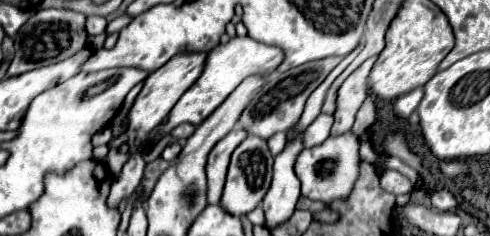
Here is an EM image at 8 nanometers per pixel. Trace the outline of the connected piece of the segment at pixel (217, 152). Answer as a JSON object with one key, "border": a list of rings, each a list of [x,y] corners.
{"border":[[[236,128],[228,136],[224,136],[208,156],[208,202],[218,204],[224,192],[224,182],[228,174],[228,162],[236,146],[248,136],[246,130]]]}

